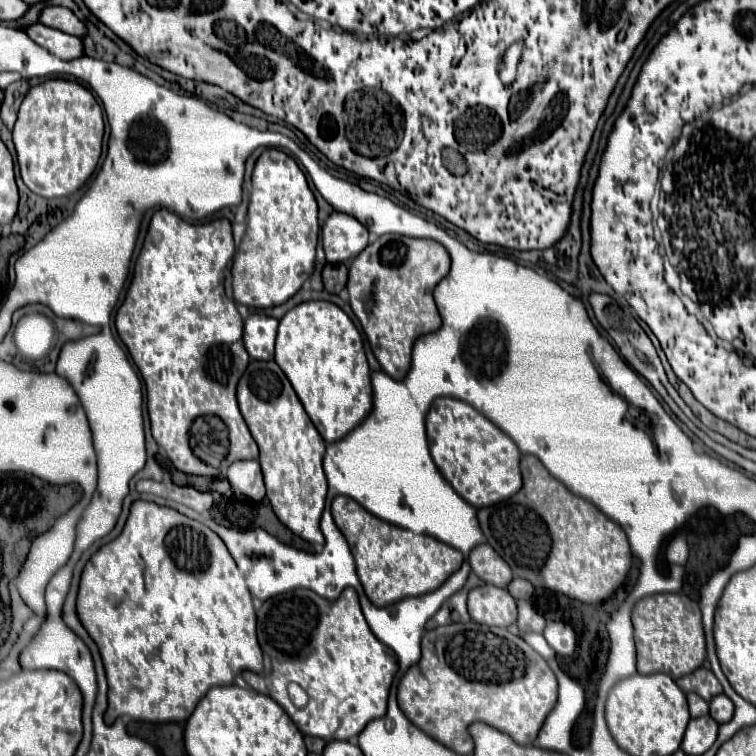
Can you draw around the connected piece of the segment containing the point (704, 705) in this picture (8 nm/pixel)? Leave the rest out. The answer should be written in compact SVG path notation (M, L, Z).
M688 693L686 699L688 699L688 707L690 707L690 715L692 715L692 717L708 715L708 711L710 711L708 701L704 701L702 697L698 697L696 693Z

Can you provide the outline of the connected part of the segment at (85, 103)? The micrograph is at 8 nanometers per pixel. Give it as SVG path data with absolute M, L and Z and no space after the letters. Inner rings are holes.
M48 79L30 89L12 133L22 181L40 197L66 197L78 191L98 165L104 117L86 87L68 79Z

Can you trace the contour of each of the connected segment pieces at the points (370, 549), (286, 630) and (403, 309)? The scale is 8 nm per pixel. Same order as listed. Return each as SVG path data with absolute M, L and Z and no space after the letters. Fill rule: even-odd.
M336 497L332 501L332 515L338 529L350 543L364 591L378 607L438 589L454 571L460 569L464 561L464 555L458 549L430 535L414 535L412 531L386 523L368 513L350 497Z
M352 587L336 601L328 601L310 589L294 589L268 599L258 609L258 641L272 659L272 673L266 677L244 671L242 677L258 693L270 695L304 735L348 741L372 719L386 715L398 661L374 637ZM288 683L298 683L310 695L308 707L294 707L288 697Z
M382 235L372 241L350 265L350 305L382 369L404 379L412 363L412 347L418 337L440 329L442 319L434 301L434 287L448 275L450 255L434 239Z

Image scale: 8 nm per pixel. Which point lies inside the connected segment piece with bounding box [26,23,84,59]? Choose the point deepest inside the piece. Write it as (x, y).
(65, 46)

